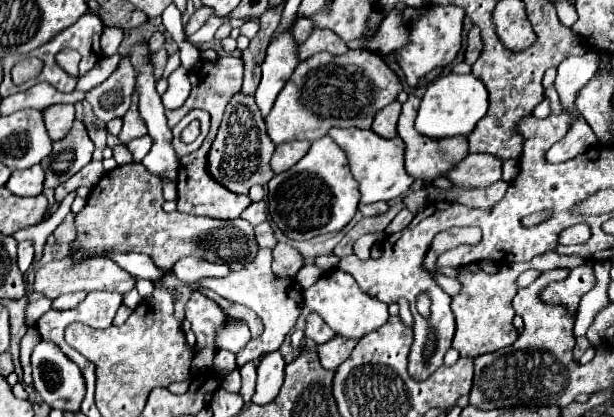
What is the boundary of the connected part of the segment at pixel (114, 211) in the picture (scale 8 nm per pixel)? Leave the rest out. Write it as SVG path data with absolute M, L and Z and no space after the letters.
M129 163L113 169L111 173L105 173L91 191L85 209L75 215L77 243L85 245L85 249L145 253L165 273L187 255L197 255L207 261L223 261L231 271L239 271L255 259L259 247L253 237L251 223L243 219L219 221L209 217L183 215L179 211L165 213L161 207L165 202L162 189L163 181L153 177L139 163Z

